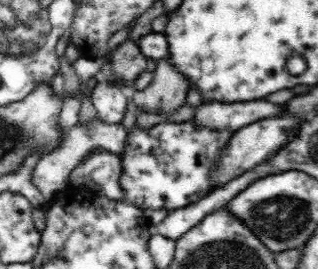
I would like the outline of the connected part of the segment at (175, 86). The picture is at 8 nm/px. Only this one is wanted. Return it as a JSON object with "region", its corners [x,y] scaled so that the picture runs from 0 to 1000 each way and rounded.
{"region":[[[509,216],[494,230],[494,245],[481,264],[481,294],[469,316],[450,335],[431,338],[415,361],[443,431],[462,431],[469,420],[509,428],[541,428],[553,420],[585,379],[585,349],[594,335],[594,290],[569,271],[566,260],[544,242],[535,216]]]}

